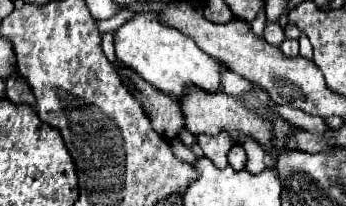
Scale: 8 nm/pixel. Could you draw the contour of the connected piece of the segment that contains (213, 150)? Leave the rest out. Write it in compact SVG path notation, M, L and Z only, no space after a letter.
M201 133L197 137L197 143L203 149L205 157L209 157L217 167L221 167L221 169L227 167L227 153L229 153L229 149L233 145L233 141L231 141L229 135L217 133L217 137L209 137L209 135Z

